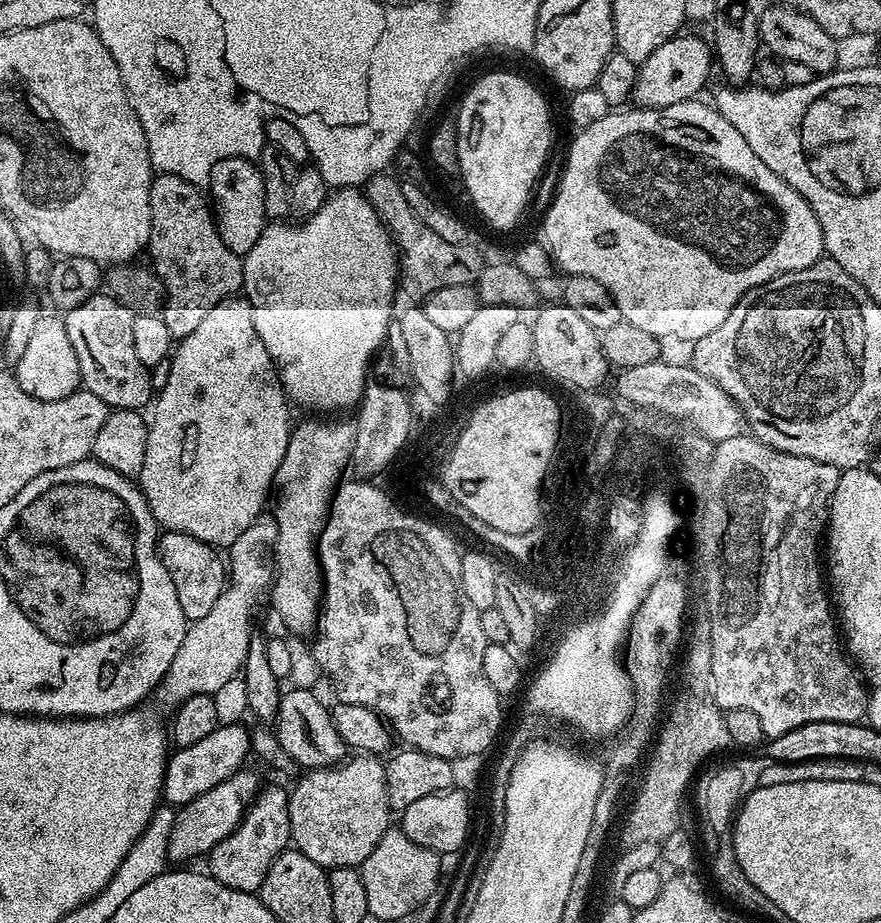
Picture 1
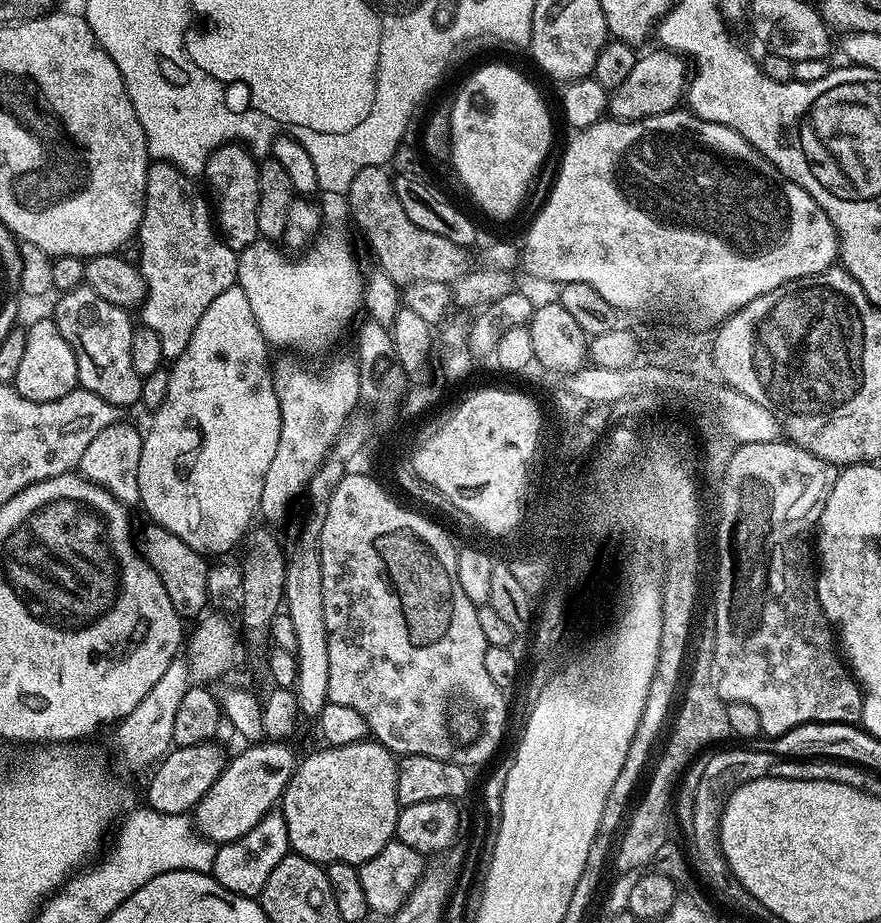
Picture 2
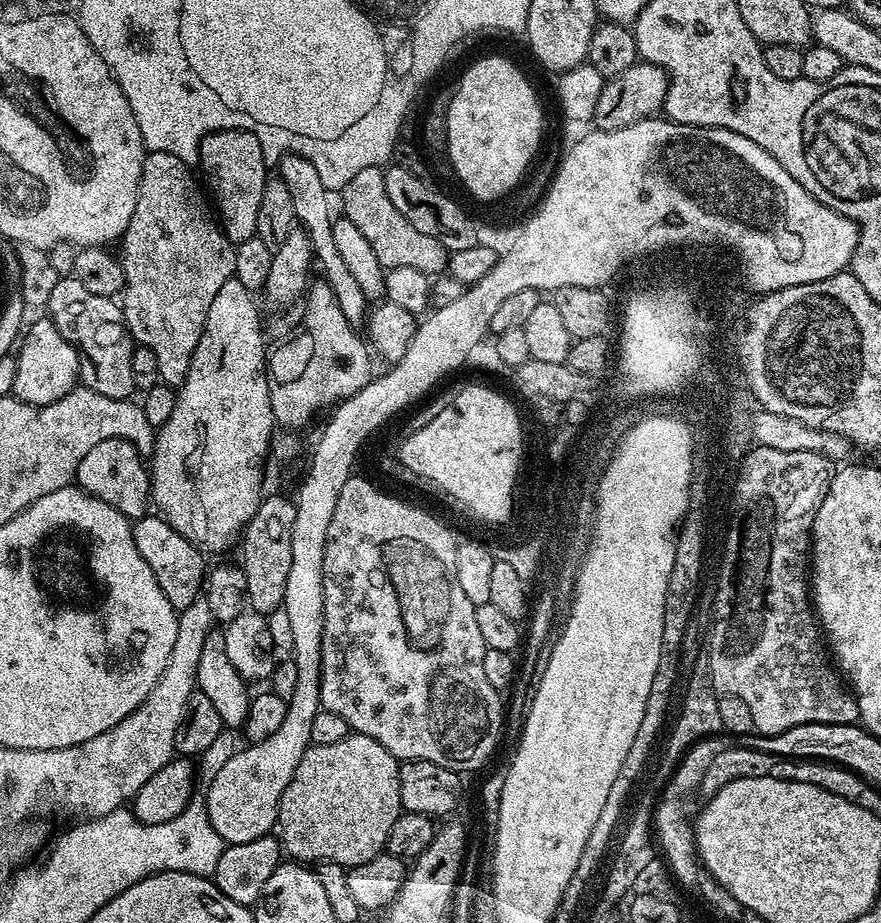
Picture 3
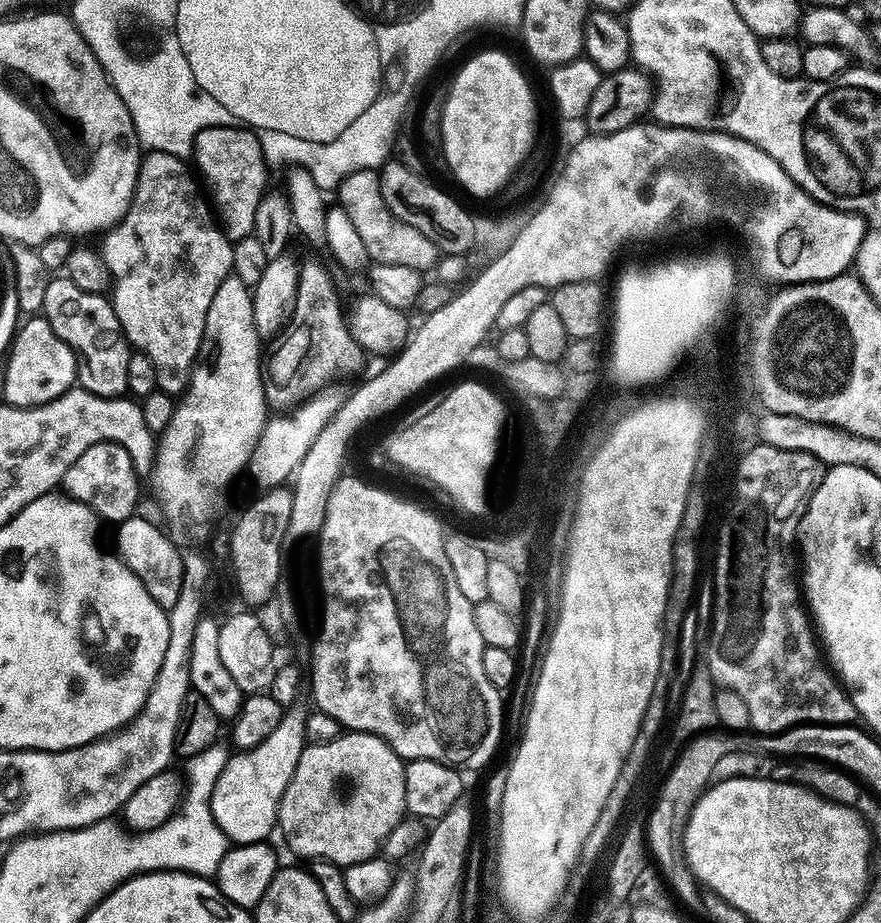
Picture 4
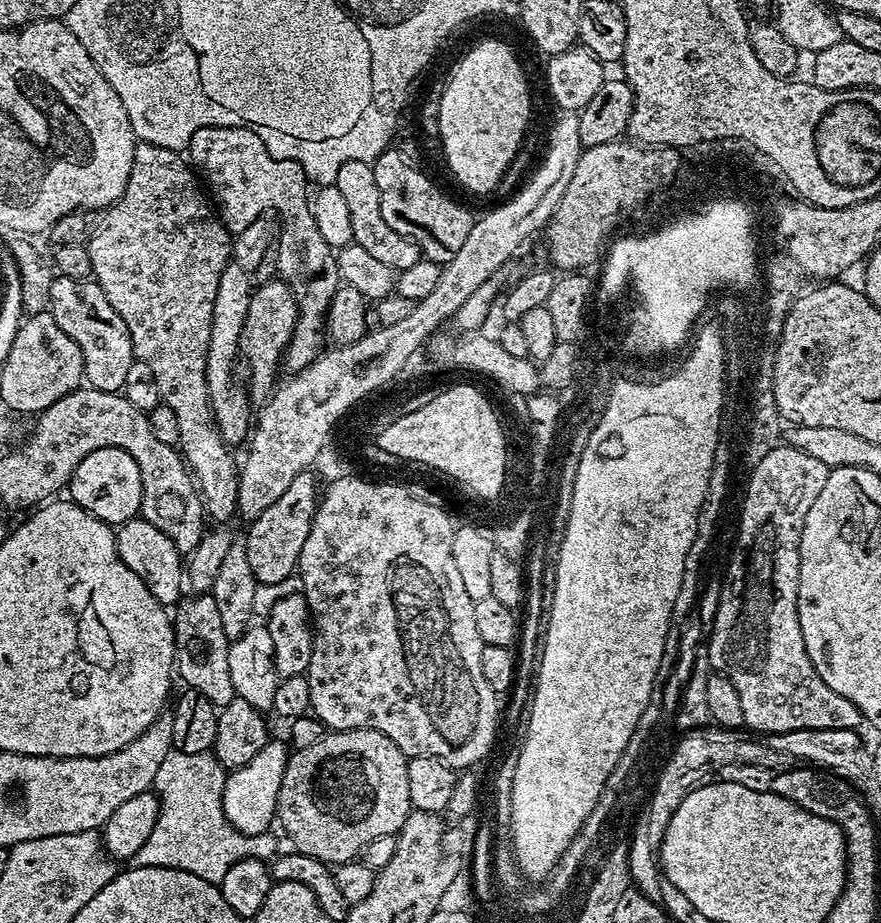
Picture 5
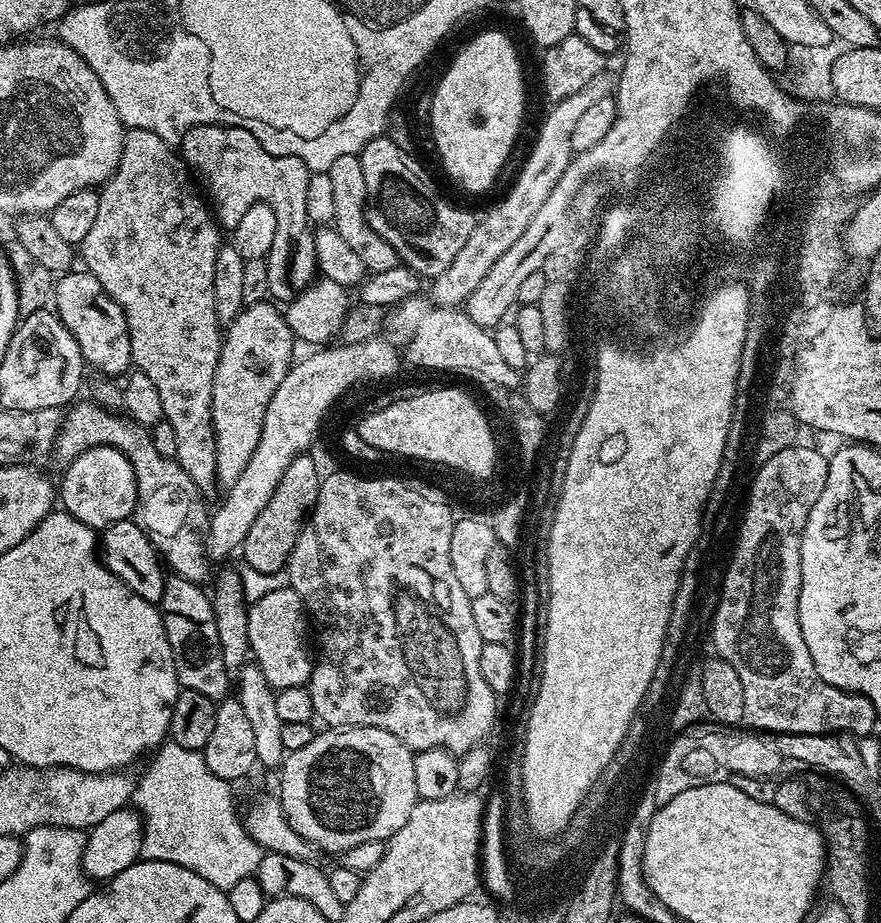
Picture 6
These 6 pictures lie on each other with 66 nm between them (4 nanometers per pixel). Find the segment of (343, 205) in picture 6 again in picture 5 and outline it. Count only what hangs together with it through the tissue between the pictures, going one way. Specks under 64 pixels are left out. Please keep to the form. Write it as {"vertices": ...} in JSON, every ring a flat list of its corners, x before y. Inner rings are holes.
{"vertices":[[346,162,346,166,338,170,335,186,347,203,355,244,362,246,362,250,368,251,373,258,378,258,378,262,386,262,386,266,393,270,406,269,421,260,422,253,413,240,408,240,402,234,398,234,398,230,390,230,390,226,386,226,386,218,382,218,380,213,378,186,374,186,371,163]]}

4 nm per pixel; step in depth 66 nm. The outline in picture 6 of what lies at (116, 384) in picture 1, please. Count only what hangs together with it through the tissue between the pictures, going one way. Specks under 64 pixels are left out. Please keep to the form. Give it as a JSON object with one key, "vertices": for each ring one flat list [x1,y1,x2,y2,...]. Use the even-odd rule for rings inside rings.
{"vertices":[[73,270,63,273,55,281,54,311,78,342,78,350,89,369,97,368,100,371,97,373,104,378,120,378,133,367,126,318,118,302,114,302,114,298,102,290,102,282,98,282,91,272]]}

